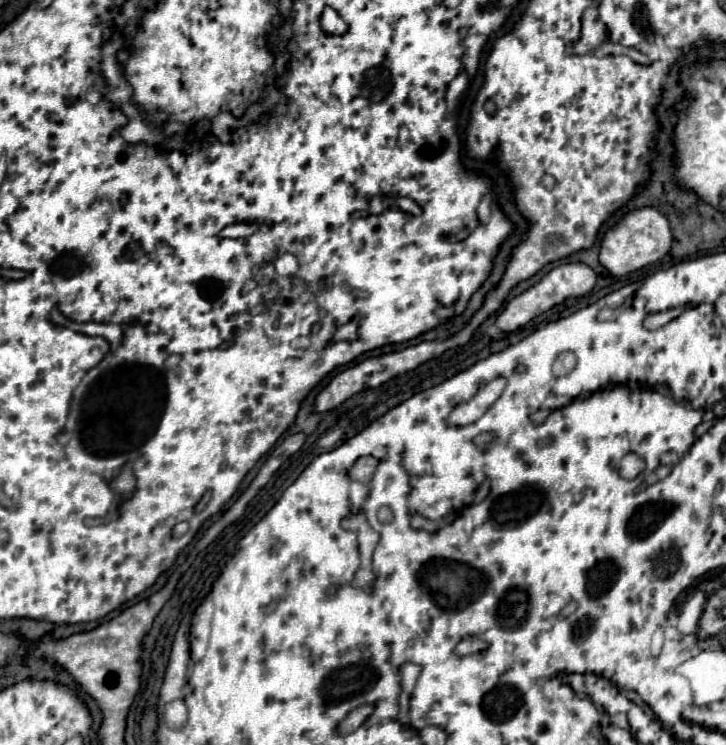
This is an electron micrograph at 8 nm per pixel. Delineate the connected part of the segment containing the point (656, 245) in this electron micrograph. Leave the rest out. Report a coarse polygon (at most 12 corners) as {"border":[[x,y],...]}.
{"border":[[627,212],[603,234],[599,262],[613,276],[671,250],[667,218]]}

